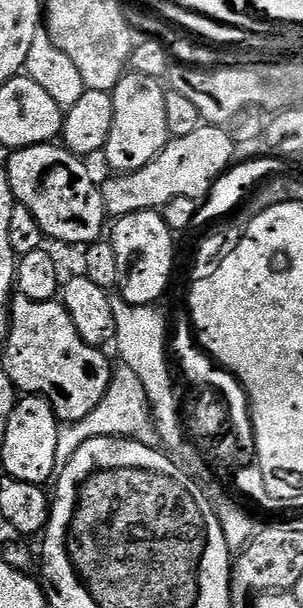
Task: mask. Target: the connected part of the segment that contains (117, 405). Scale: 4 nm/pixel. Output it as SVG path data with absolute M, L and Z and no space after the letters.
M118 364L112 372L110 385L106 395L100 401L97 409L87 414L79 422L62 424L58 433L57 454L54 462L54 476L60 475L68 467L73 453L87 440L99 438L122 438L136 440L146 448L160 450L163 441L154 425L153 414L147 393L138 375L125 364Z

